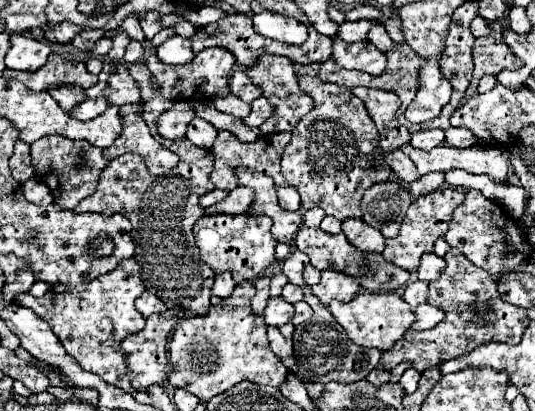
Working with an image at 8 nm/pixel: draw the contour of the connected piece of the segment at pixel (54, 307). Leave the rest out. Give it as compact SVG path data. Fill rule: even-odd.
M134 258L120 262L120 266L104 276L94 278L88 284L69 286L57 284L48 290L46 296L34 298L30 294L18 294L16 304L32 308L34 314L46 320L66 352L86 370L100 376L104 382L130 390L130 378L126 374L126 362L120 352L120 342L144 328L144 316L134 308L134 300L144 292L140 278L140 266Z

